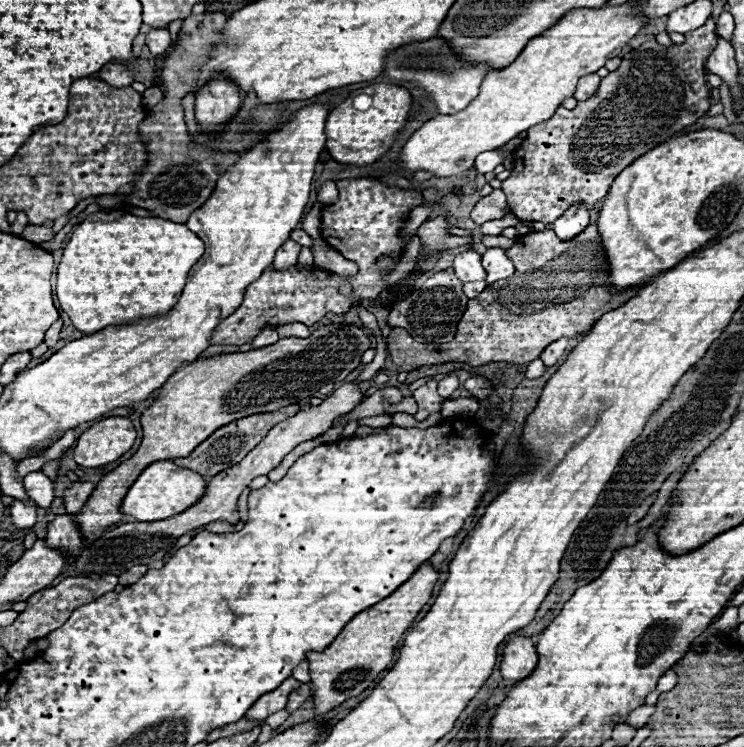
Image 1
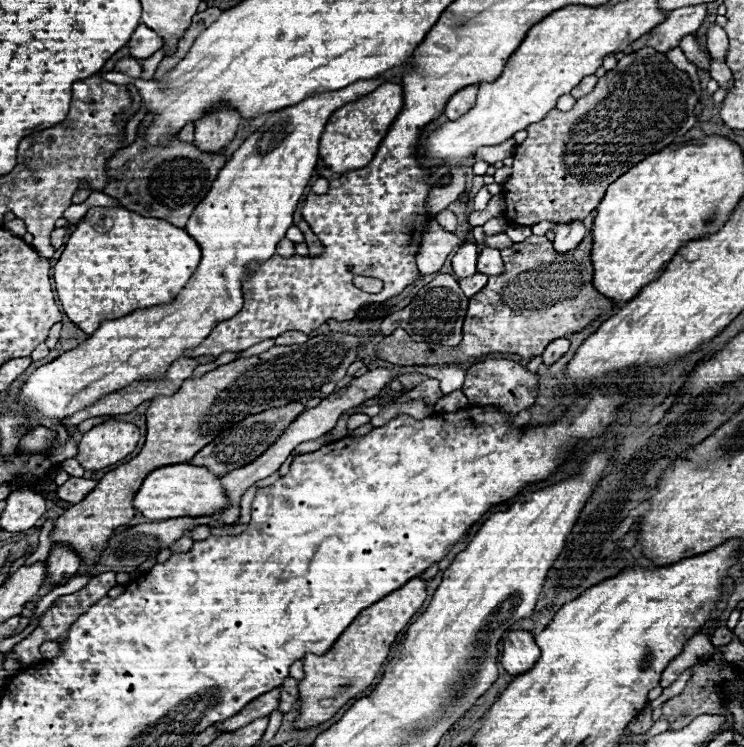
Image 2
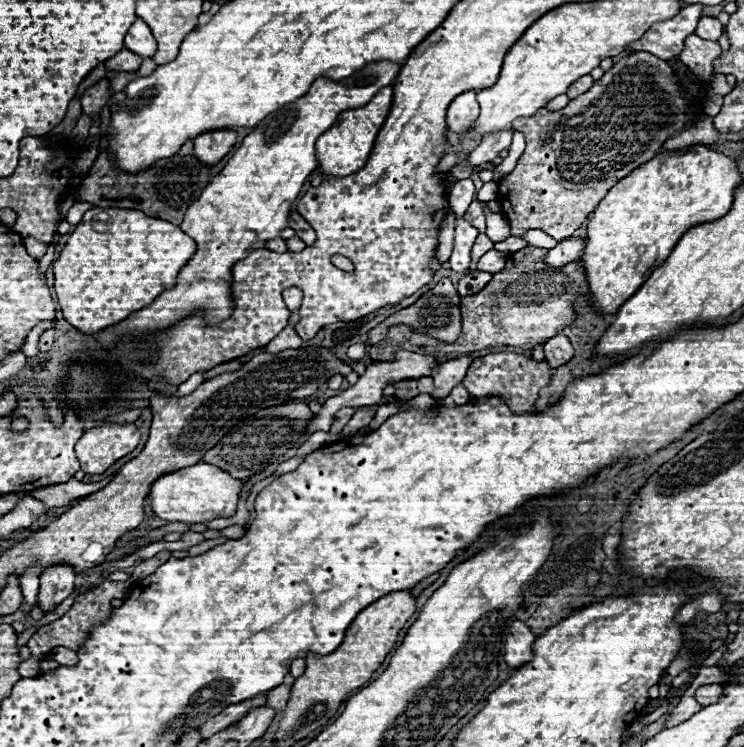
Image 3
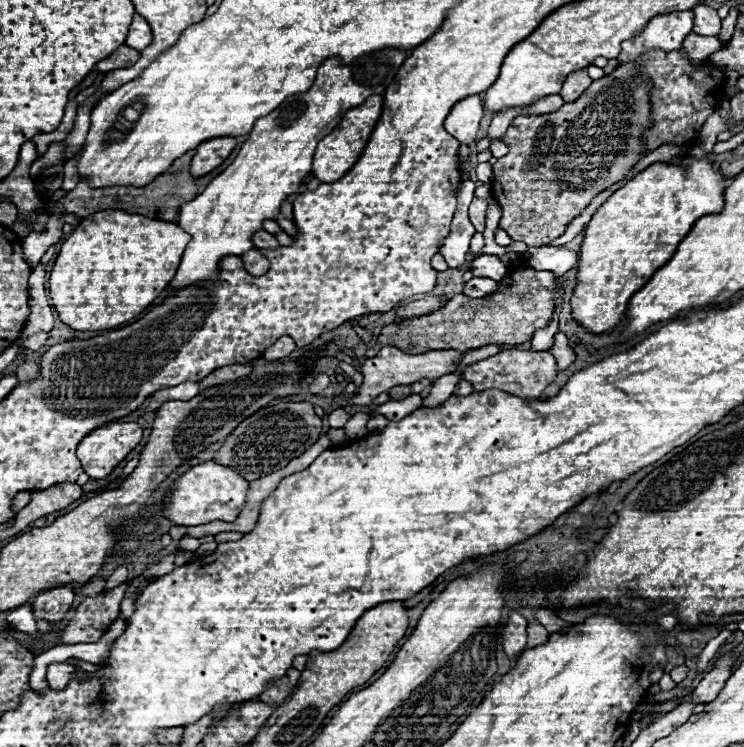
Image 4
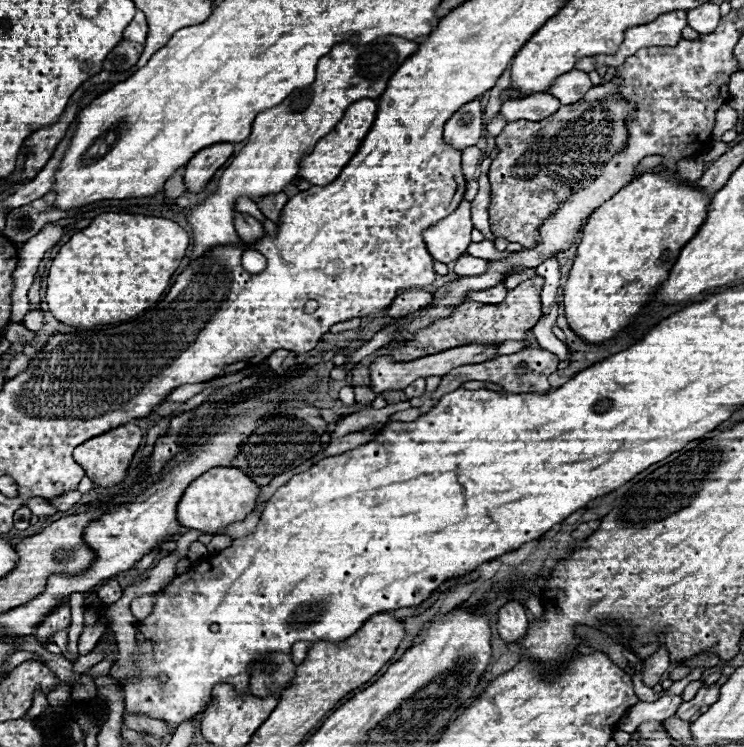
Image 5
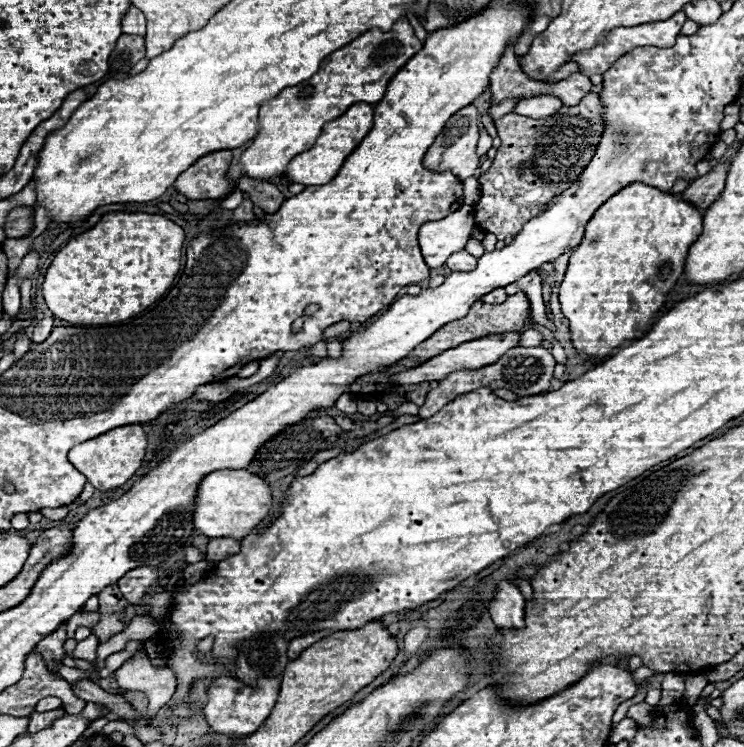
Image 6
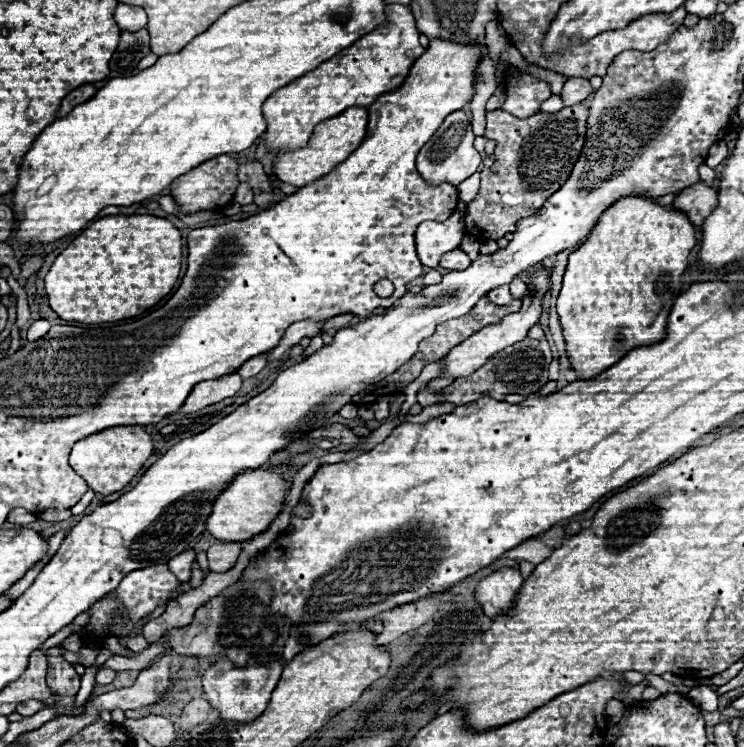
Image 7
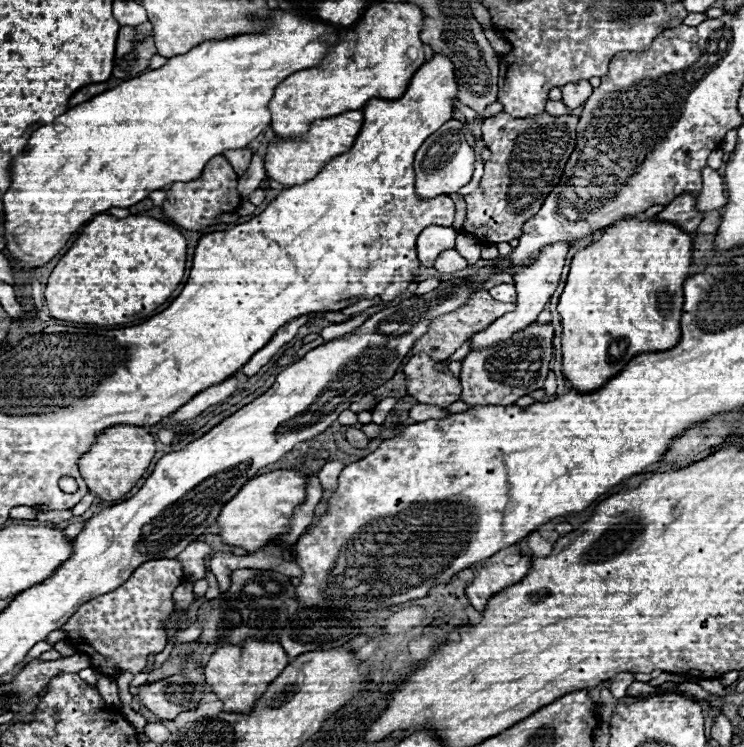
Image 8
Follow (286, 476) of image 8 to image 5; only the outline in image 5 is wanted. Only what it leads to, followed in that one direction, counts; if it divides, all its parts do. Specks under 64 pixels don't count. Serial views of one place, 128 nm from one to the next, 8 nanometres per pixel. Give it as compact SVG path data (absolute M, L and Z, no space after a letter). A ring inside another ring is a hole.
M216 466L198 476L184 490L178 502L178 522L186 528L214 534L232 522L242 522L254 510L256 496L258 496L258 484L254 484L242 470Z

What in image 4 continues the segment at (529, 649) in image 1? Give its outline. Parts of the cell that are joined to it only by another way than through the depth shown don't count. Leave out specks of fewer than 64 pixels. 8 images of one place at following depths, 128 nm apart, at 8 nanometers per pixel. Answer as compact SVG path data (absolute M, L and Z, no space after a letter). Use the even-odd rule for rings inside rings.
M518 612L510 614L510 618L508 618L506 626L504 626L504 634L502 634L502 638L504 638L504 642L502 642L504 644L504 652L510 658L516 658L516 656L520 656L524 652L526 640L528 640L526 626L528 626L528 622L526 622L524 616L520 616Z

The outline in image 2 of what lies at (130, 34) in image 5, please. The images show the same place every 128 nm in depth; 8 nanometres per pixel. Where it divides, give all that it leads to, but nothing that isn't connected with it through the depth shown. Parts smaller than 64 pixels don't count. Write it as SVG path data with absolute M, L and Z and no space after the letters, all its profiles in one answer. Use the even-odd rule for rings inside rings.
M138 26L132 34L132 40L130 40L130 52L132 52L132 58L148 58L152 56L156 50L162 48L162 38L150 30L148 26Z

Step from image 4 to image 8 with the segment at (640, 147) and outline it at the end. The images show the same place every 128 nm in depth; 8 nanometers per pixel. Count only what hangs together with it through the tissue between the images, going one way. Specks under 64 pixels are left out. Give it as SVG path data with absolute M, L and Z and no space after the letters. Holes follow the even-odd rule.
M506 112L486 118L482 122L482 140L490 148L492 158L484 162L484 176L478 190L464 196L468 204L464 230L486 244L518 238L524 222L540 210L542 200L560 182L576 146L576 124L578 116L550 116L546 112L534 118L512 118Z

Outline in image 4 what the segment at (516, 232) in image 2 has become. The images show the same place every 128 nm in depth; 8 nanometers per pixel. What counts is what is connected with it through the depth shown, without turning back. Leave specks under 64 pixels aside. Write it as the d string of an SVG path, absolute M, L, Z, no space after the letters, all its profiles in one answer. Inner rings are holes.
M622 180L622 182L614 184L614 186L610 186L608 190L600 192L600 194L598 194L598 196L596 196L596 198L594 198L590 204L588 204L588 208L586 208L586 210L584 210L584 212L582 212L582 214L580 214L580 216L578 216L578 218L572 222L572 224L568 224L566 232L564 232L560 238L552 240L550 244L556 244L556 246L564 246L566 242L570 242L570 240L572 240L572 238L574 238L574 236L576 236L576 234L578 234L578 232L580 232L580 230L582 230L582 228L584 228L584 226L590 222L590 218L592 218L592 214L596 212L596 208L598 208L598 206L600 206L600 204L602 204L602 202L604 202L604 200L606 200L610 194L614 194L614 192L616 192L616 190L618 190L622 184L626 184L626 180Z

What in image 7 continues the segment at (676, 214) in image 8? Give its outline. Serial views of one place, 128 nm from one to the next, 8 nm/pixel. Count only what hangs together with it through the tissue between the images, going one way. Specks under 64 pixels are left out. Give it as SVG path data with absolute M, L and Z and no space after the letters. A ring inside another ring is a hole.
M696 182L676 196L672 208L682 210L684 214L688 214L694 226L700 226L702 220L708 218L710 212L716 208L716 204L718 204L718 186Z

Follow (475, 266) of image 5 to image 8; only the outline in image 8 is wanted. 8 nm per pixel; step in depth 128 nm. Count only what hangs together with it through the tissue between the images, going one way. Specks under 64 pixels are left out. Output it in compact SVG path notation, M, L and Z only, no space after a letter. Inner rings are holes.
M446 250L442 252L438 258L436 258L436 264L434 268L438 272L444 272L444 274L452 274L452 272L458 272L458 270L464 270L468 266L468 262L456 252L456 250Z

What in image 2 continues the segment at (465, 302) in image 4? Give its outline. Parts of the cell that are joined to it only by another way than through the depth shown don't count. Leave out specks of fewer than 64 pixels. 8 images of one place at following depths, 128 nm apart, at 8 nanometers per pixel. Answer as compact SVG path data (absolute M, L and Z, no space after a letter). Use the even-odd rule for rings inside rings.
M592 232L582 246L560 254L546 236L530 236L524 242L502 250L506 274L490 278L488 284L470 298L464 320L462 342L458 346L422 344L398 328L376 346L376 356L398 366L434 366L450 362L466 362L492 352L518 354L522 358L540 356L544 348L566 334L574 334L594 322L600 314L614 310L616 304L592 286L594 270L590 266Z

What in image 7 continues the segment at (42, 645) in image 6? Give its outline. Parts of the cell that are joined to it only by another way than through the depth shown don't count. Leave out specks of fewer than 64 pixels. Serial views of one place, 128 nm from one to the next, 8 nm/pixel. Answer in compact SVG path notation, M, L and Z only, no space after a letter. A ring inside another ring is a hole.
M54 646L44 650L48 656L48 682L50 688L54 690L52 706L58 708L60 714L82 714L80 710L72 710L70 706L74 704L76 692L80 690L80 676L72 668L70 662L62 658L62 646Z

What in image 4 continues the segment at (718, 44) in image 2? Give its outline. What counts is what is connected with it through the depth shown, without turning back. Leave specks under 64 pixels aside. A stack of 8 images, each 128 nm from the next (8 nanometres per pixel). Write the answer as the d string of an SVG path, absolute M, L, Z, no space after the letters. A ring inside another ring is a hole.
M694 6L694 34L718 36L720 18L710 6Z

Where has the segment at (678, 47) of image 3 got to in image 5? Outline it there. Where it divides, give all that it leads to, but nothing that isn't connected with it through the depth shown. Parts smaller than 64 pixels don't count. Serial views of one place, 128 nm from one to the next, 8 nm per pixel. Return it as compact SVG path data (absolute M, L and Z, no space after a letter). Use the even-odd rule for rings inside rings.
M674 10L658 16L654 22L634 26L626 30L626 38L618 50L618 54L606 56L598 54L598 68L600 66L620 66L628 56L634 56L640 48L650 48L650 46L676 46L678 40L682 38L682 30L688 26L686 22L686 12L684 10Z

